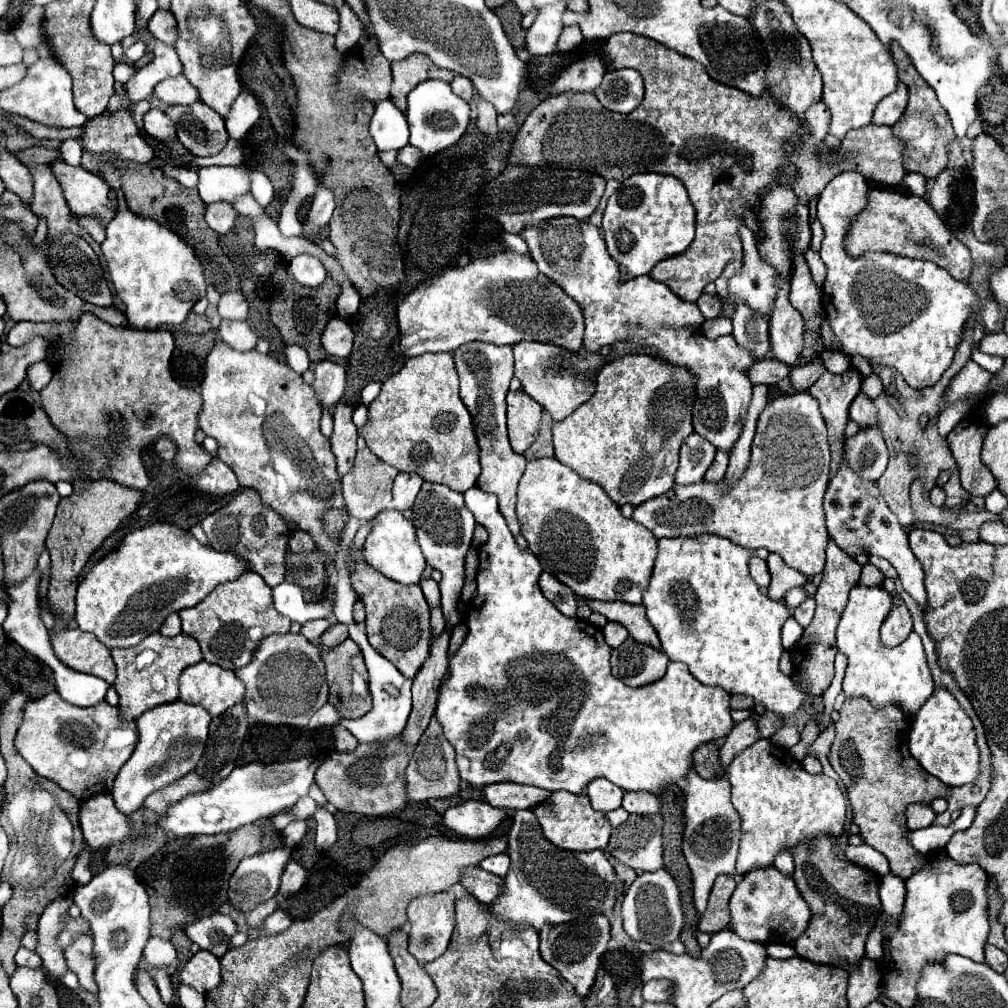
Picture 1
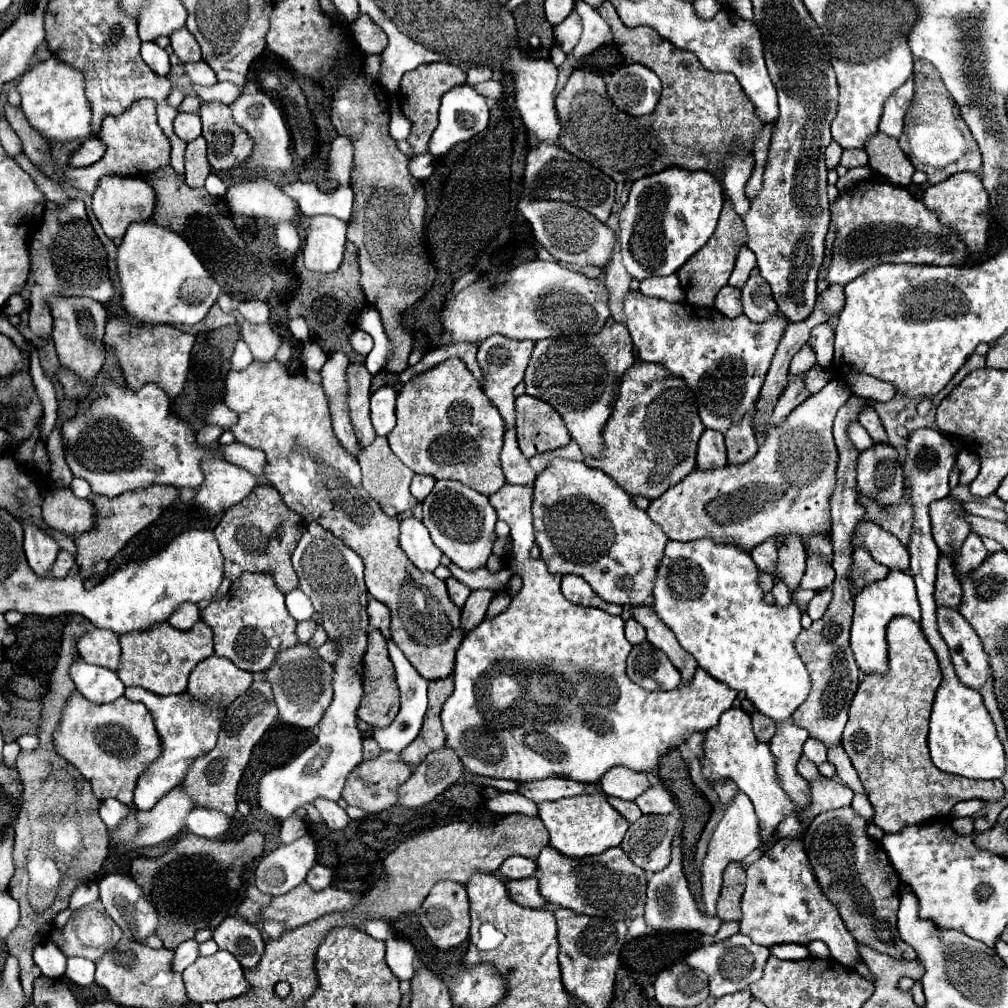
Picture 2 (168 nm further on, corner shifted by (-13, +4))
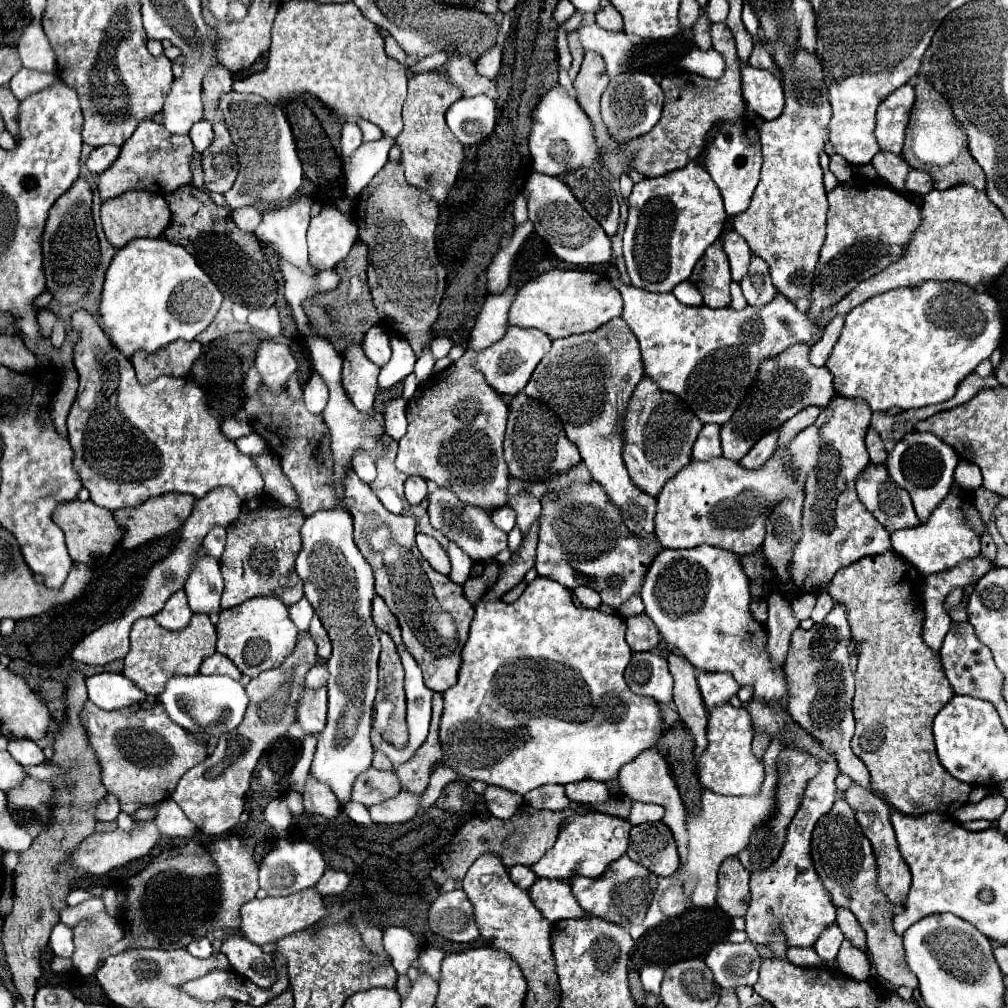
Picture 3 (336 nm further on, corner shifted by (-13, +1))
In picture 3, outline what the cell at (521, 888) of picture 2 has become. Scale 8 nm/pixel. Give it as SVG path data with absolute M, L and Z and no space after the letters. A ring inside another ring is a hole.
M538 878L528 890L528 896L550 922L588 916L580 906L576 906L576 900L570 894L570 886L564 880Z

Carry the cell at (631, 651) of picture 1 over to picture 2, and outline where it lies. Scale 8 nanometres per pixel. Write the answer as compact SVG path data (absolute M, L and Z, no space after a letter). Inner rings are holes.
M648 641L634 645L628 655L628 677L646 691L670 691L680 685L680 673L670 659Z

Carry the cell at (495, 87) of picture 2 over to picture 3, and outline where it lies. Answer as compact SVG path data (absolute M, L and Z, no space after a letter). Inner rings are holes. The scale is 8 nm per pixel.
M464 56L464 58L452 58L452 62L446 68L440 68L440 72L448 74L452 84L456 84L464 96L478 96L486 94L492 86L492 82L484 76L480 76L474 68L474 62Z

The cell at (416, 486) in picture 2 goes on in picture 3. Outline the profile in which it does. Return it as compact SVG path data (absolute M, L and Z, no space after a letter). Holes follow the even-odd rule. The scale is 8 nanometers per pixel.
M412 476L406 480L406 500L416 506L420 504L424 498L428 496L428 488L426 488L426 480L420 476Z

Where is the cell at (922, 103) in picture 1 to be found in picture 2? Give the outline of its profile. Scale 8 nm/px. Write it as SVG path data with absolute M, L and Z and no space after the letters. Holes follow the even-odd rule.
M918 59L914 63L914 91L916 93L912 105L904 119L904 135L900 137L900 149L908 155L912 165L928 175L930 185L936 185L960 171L978 173L982 165L980 149L968 125L960 117L960 107L944 89L944 83L940 81L936 67L932 67L924 59Z

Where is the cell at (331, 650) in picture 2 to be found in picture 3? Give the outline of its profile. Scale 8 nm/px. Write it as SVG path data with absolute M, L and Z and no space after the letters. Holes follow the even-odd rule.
M322 660L322 664L314 664L308 674L306 674L306 686L308 688L318 688L324 686L328 680L328 668L326 668L326 660Z

